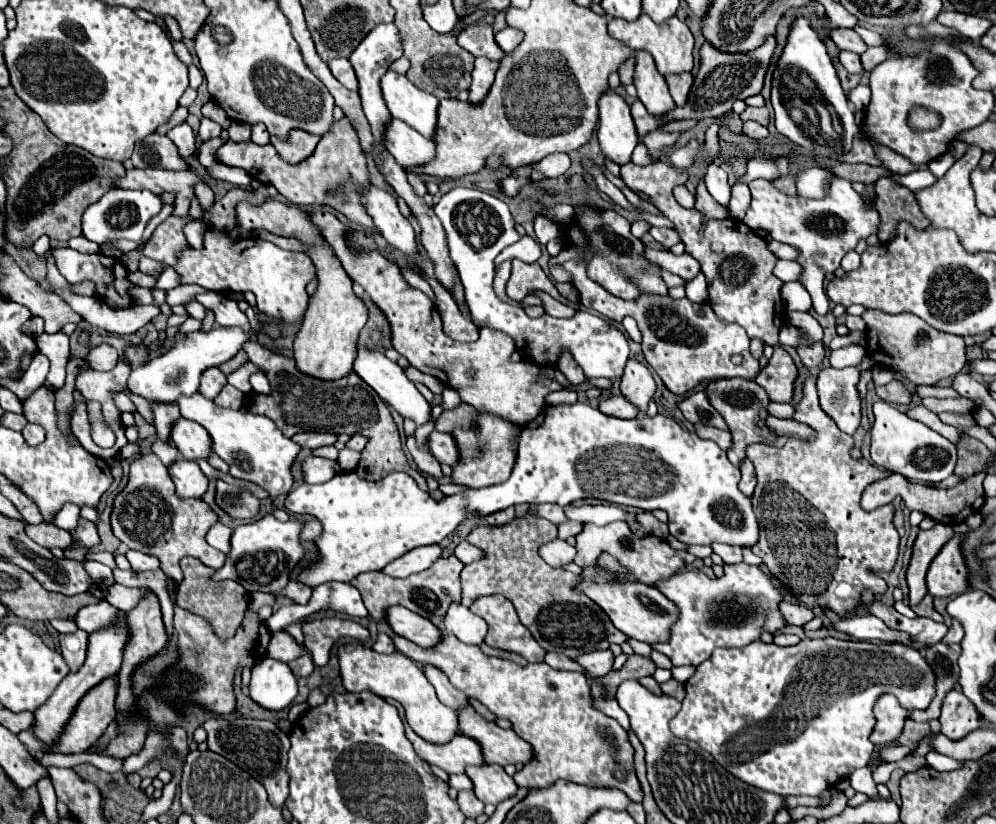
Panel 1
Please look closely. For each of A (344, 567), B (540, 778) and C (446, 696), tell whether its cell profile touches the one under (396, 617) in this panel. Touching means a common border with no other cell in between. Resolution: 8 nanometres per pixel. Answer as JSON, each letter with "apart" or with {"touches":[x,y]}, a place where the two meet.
{"A":"apart","B":{"touches":[418,644]},"C":"apart"}

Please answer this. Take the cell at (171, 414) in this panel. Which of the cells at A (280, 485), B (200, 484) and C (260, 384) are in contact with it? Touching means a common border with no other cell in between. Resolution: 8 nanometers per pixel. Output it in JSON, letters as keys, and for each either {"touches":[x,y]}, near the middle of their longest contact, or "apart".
{"A":{"touches":[179,409]},"B":"apart","C":"apart"}

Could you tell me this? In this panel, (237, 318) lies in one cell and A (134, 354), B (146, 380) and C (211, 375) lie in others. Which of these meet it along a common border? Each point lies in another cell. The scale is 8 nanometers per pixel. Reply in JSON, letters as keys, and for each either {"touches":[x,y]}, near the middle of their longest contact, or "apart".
{"A":"apart","B":{"touches":[235,326]},"C":"apart"}

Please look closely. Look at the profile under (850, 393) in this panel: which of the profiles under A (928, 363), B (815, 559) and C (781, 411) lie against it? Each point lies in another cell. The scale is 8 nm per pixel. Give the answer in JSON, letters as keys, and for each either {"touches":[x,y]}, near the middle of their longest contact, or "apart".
{"A":{"touches":[871,359]},"B":{"touches":[827,413]},"C":"apart"}

